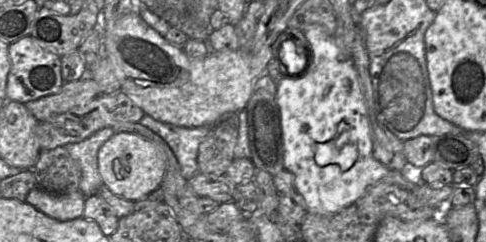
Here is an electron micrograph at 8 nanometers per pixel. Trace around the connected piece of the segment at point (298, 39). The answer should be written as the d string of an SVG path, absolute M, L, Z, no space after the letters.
M287 28L274 44L273 59L286 76L300 75L308 64L308 44L302 31Z

